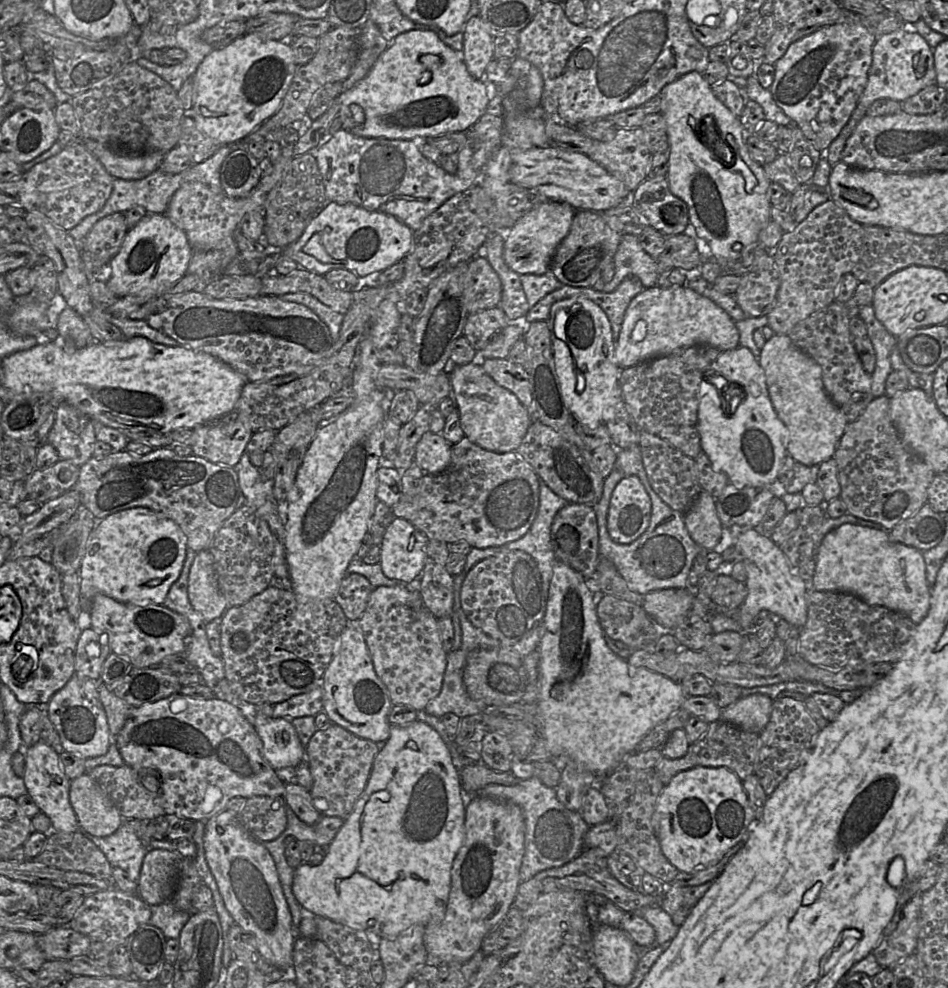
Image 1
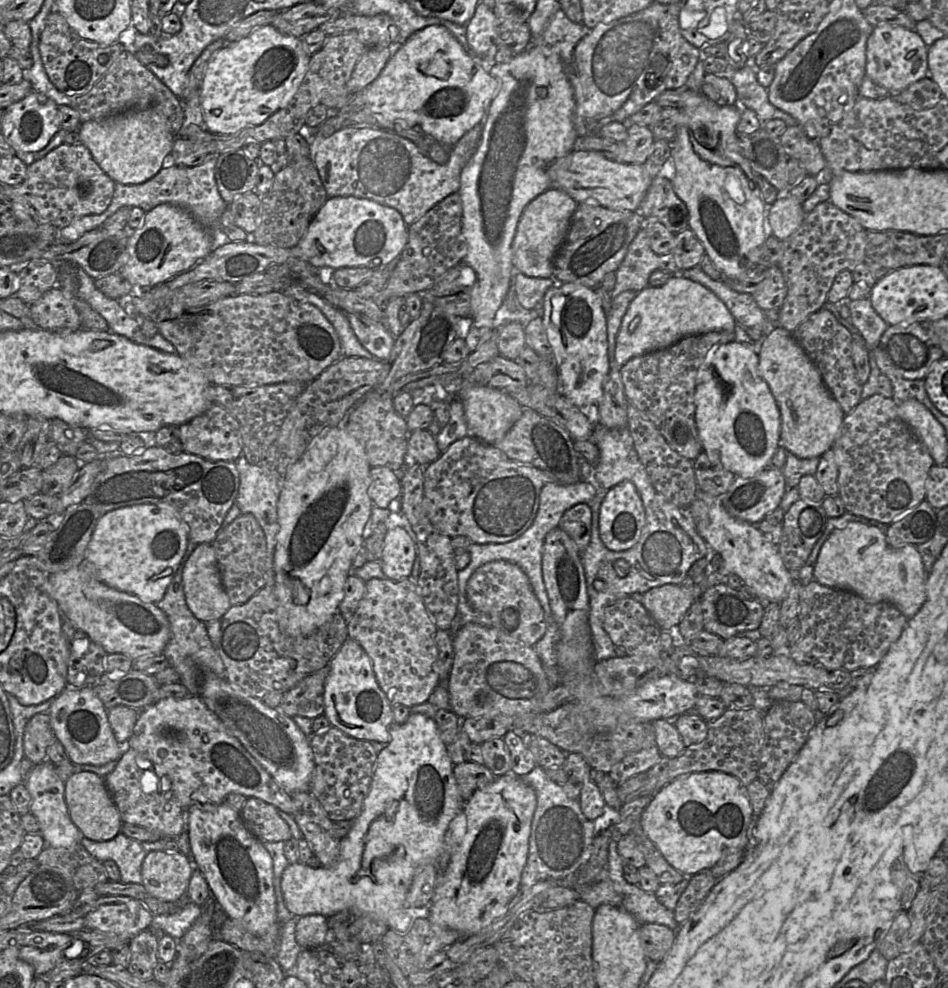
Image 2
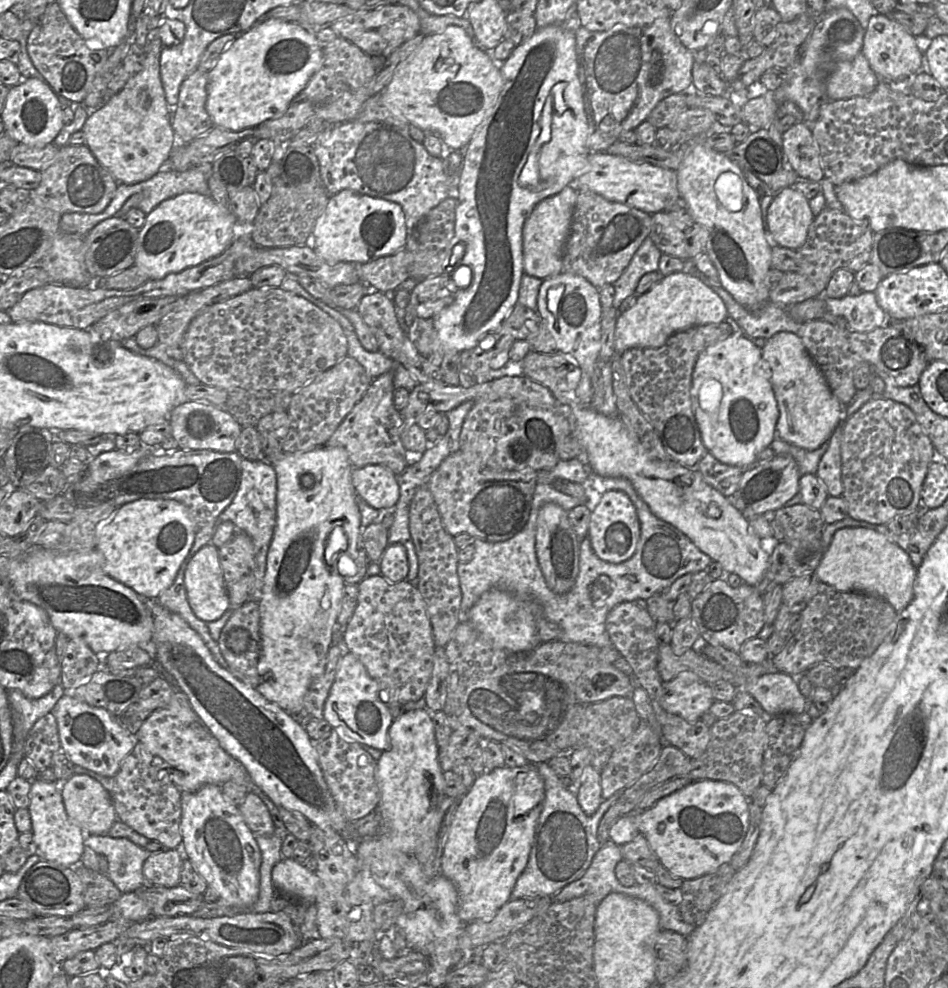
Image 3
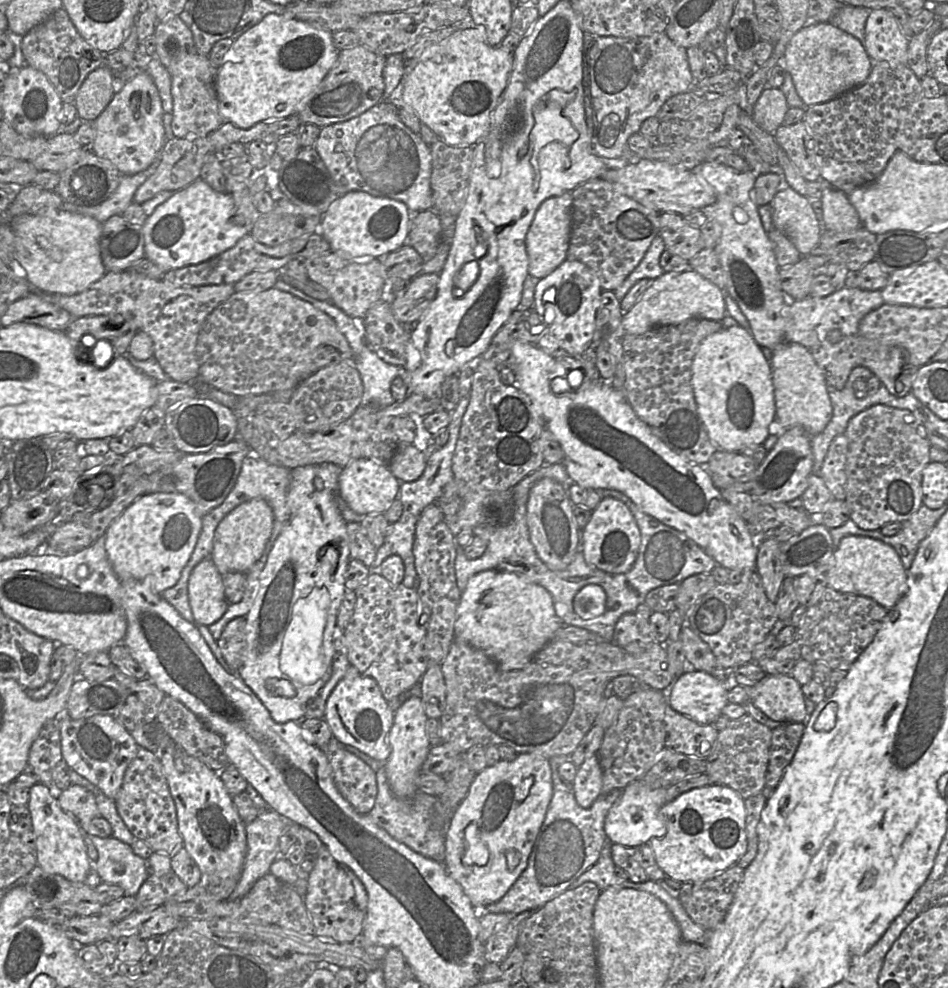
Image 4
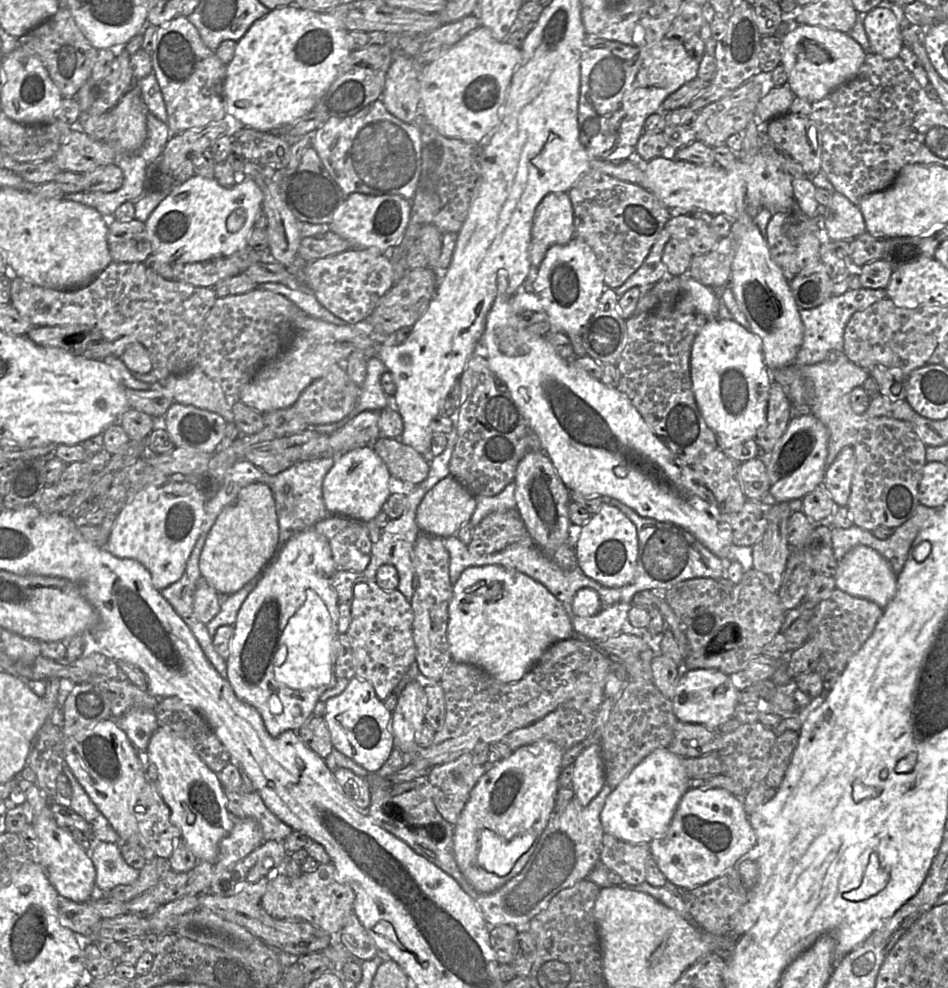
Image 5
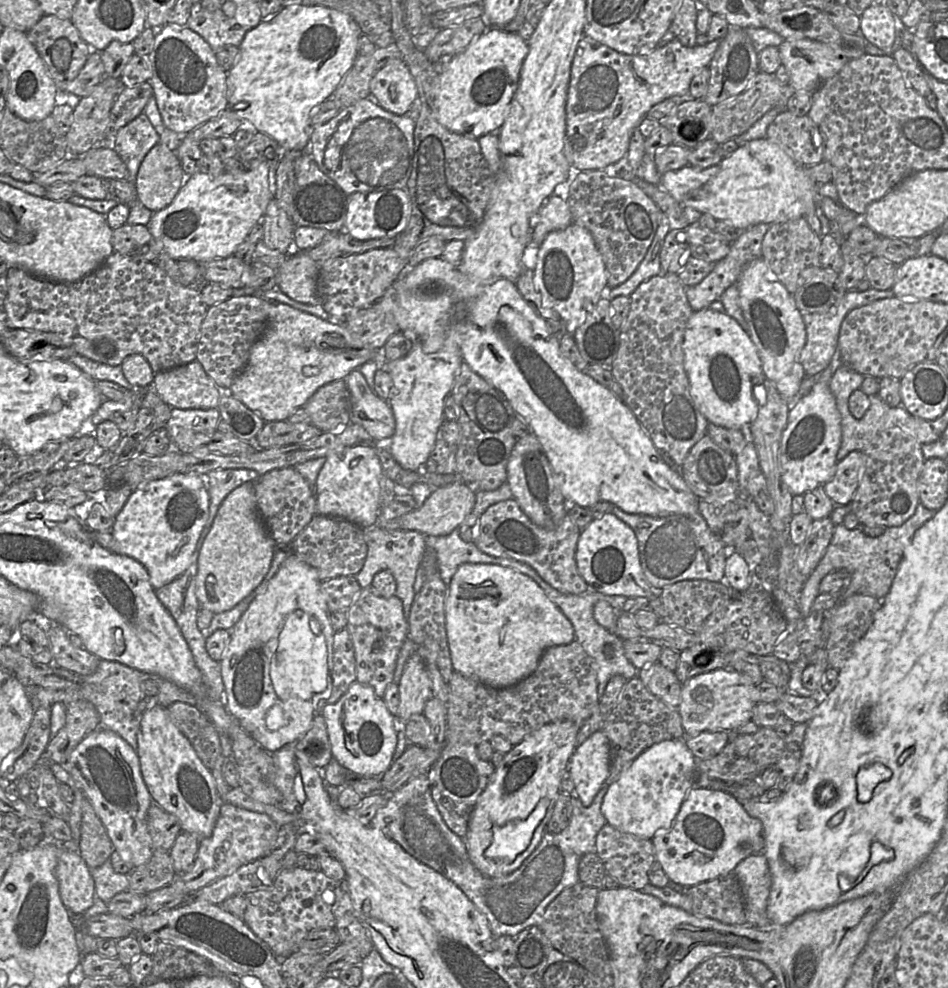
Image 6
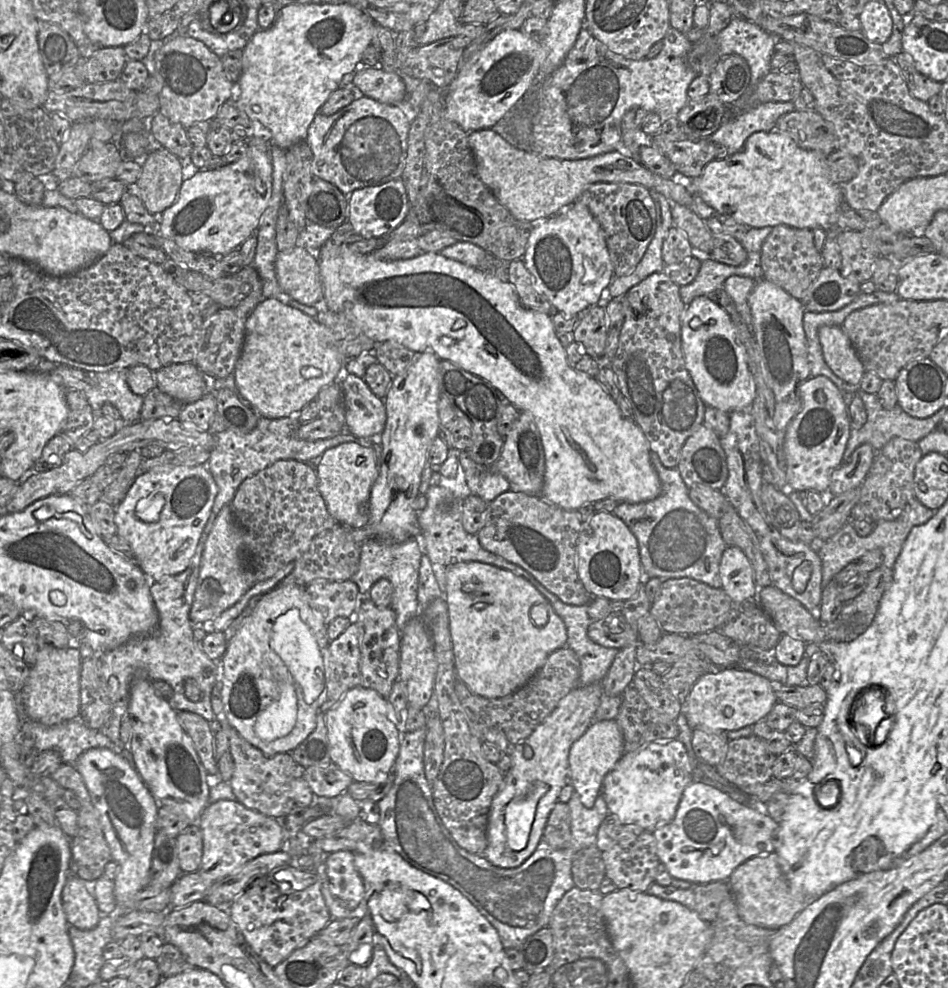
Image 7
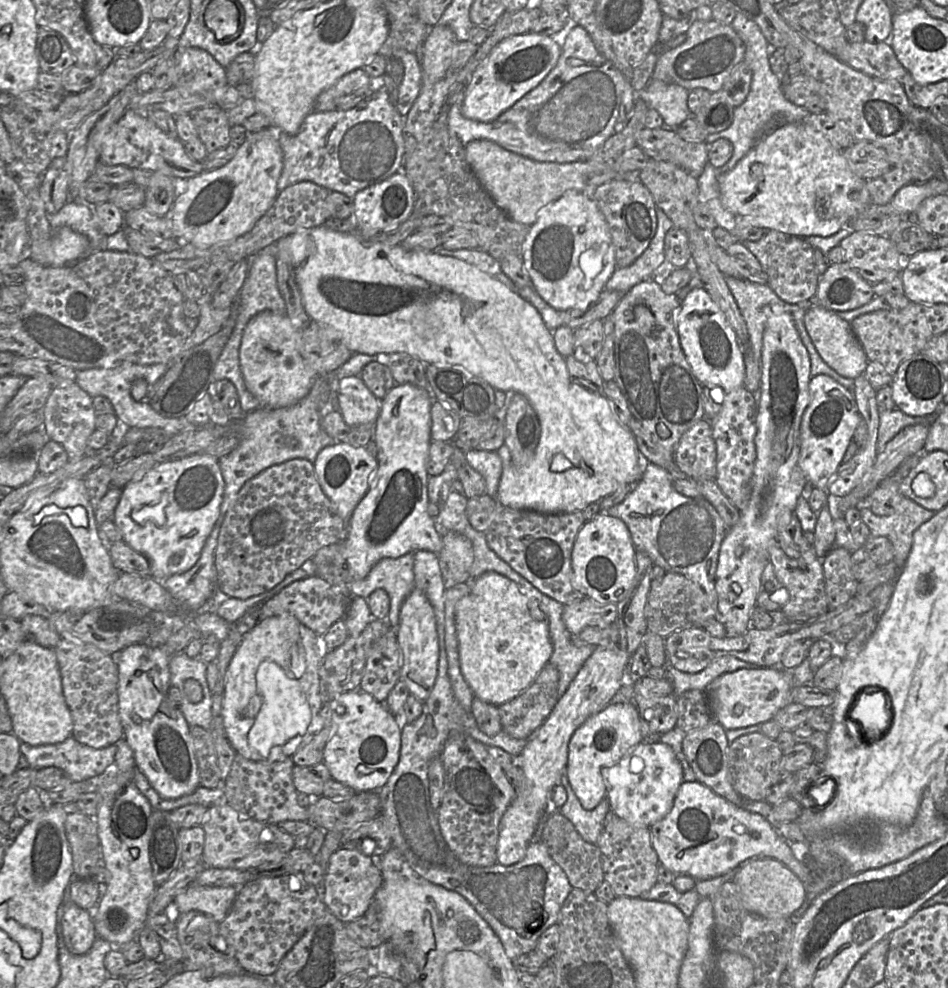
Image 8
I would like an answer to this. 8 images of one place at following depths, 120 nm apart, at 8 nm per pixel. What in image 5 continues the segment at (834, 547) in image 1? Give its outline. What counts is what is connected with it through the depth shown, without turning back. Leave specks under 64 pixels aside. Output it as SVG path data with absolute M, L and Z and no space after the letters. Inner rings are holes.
M864 545L853 547L838 561L834 580L836 588L849 595L873 601L882 609L890 603L897 589L897 575L889 562L877 551Z

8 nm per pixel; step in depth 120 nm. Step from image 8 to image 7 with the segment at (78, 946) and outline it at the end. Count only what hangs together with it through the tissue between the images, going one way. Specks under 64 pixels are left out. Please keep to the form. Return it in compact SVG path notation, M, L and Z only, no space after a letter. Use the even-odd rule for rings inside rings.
M71 873L62 890L62 904L67 922L84 931L95 928L100 920L97 903L88 892L85 882Z

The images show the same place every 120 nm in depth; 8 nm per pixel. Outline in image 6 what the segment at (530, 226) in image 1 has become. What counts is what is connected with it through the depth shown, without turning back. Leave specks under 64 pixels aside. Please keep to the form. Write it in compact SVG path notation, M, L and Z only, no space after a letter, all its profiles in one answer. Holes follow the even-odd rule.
M551 195L538 211L537 223L531 231L530 244L539 247L550 232L563 230L571 223L572 214L567 201L558 195Z

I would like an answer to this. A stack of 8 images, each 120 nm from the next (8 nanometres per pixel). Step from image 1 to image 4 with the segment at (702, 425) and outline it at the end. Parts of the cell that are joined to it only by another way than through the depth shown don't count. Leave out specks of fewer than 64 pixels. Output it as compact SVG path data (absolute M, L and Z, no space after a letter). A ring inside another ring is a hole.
M740 325L722 328L708 335L699 345L692 362L691 384L697 412L711 441L718 449L740 452L749 445L763 444L769 435L769 425L776 418L774 386L771 363L749 329Z

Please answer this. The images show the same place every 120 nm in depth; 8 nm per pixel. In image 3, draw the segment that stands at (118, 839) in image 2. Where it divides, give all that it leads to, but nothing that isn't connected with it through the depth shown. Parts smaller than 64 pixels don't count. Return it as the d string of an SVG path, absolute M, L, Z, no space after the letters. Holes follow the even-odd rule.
M86 835L84 845L108 861L106 876L121 893L135 892L146 881L143 864L150 853L128 838L113 838L108 835Z

